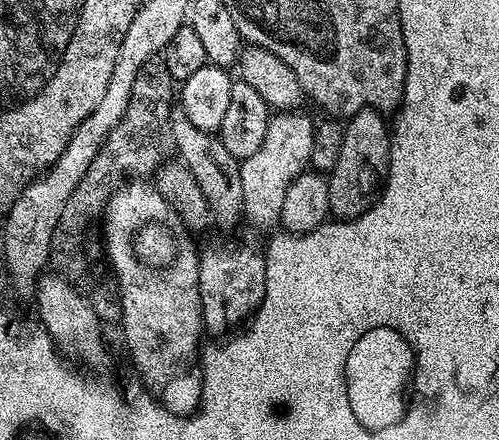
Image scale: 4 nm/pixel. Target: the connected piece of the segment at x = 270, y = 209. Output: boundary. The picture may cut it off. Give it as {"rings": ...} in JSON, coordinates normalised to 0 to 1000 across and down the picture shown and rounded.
{"rings":[[[607,248],[563,252],[537,268],[523,339],[515,339],[507,357],[485,364],[479,375],[493,505],[497,498],[511,516],[543,516],[559,507],[563,464],[571,459],[579,420],[603,391],[617,386],[633,286],[633,273],[623,273]]]}

